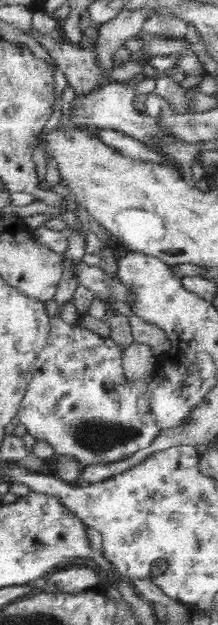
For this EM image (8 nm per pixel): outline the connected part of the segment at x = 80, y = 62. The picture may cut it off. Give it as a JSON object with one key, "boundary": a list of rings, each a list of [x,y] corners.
{"boundary":[[[34,27],[27,34],[52,54],[57,67],[64,71],[67,83],[77,96],[91,93],[101,78],[99,67],[95,64],[94,50],[84,51],[72,43],[53,39],[48,33],[39,33]]]}

